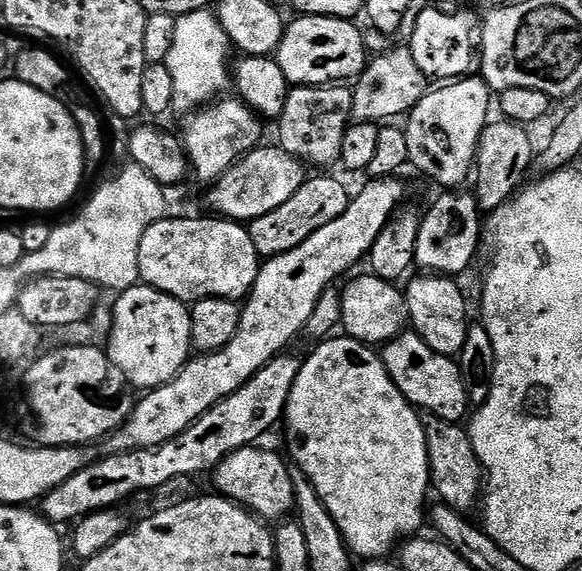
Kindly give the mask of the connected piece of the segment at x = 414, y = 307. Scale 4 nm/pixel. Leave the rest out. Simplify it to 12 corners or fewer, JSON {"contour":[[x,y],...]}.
{"contour":[[455,279],[407,281],[410,324],[443,356],[464,350],[470,317]]}

